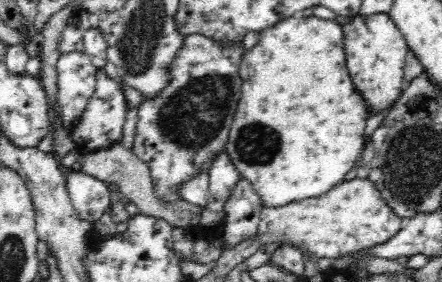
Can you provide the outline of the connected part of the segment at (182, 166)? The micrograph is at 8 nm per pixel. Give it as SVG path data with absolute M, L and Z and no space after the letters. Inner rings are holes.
M193 34L185 38L185 46L172 66L173 78L168 87L156 99L146 99L142 96L137 108L138 122L134 137L133 154L142 162L146 162L152 174L156 195L162 201L178 202L181 198L174 192L177 186L194 179L203 165L209 166L215 155L225 148L229 132L236 114L236 106L240 100L240 67L245 56L242 39L214 40L210 37Z

